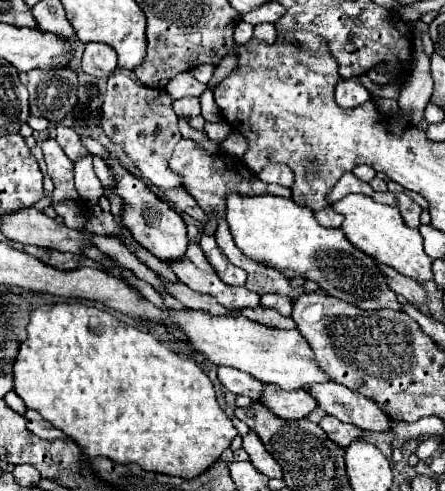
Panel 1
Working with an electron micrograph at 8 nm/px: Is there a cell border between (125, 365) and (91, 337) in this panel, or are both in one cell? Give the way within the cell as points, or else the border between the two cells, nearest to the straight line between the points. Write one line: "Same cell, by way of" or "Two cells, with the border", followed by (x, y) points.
Same cell, by way of (109, 352)

